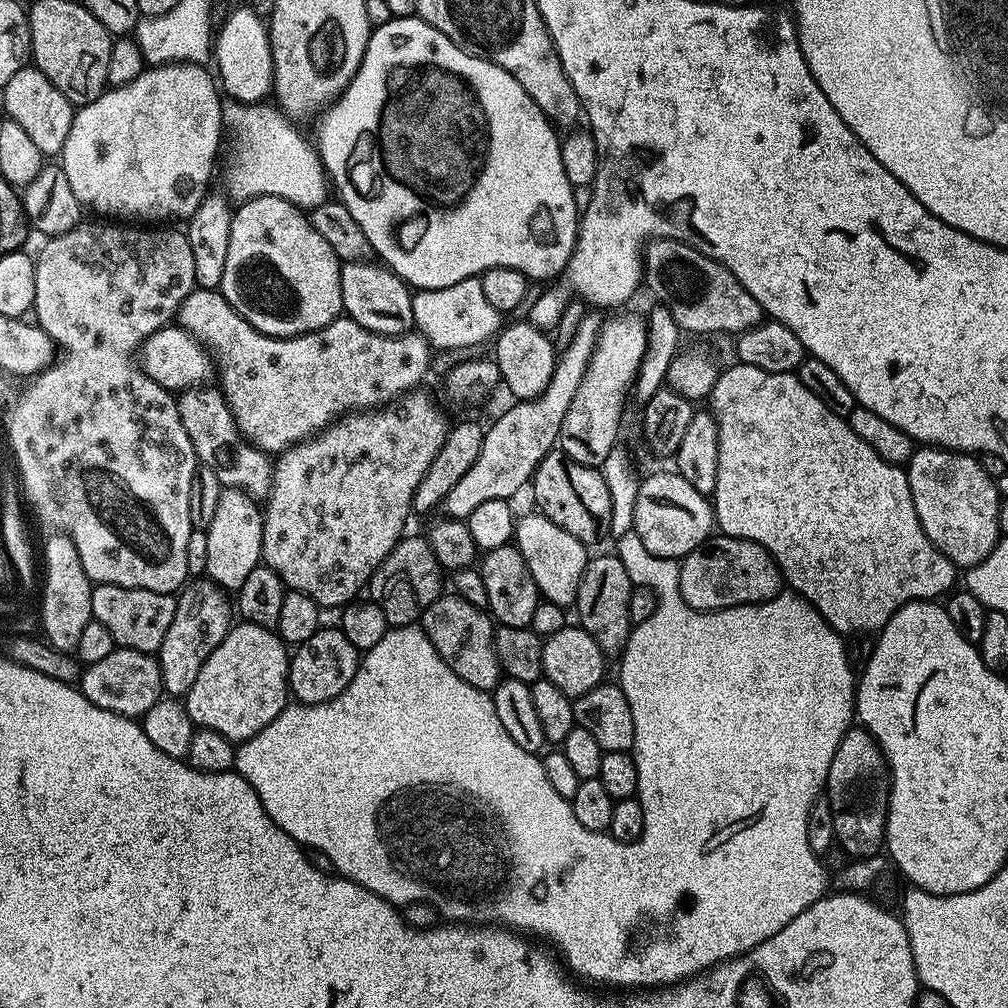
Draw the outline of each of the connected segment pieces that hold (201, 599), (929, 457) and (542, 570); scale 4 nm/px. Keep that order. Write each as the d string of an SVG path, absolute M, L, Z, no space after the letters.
M196 578L185 583L182 591L176 596L174 622L170 622L170 630L166 630L166 638L162 638L158 653L164 692L169 697L183 698L188 695L190 686L194 686L194 678L198 678L198 670L202 670L202 662L210 658L218 642L226 638L229 628L232 627L232 612L234 616L229 593L220 585L207 578Z
M924 446L913 451L912 459L906 465L910 494L914 498L914 510L918 510L918 522L922 522L922 530L943 556L957 569L972 568L982 558L994 550L1000 541L1000 501L1002 493L996 489L997 481L986 474L979 459L966 452L953 452L935 446Z
M539 514L521 515L516 522L514 543L520 549L522 558L534 578L536 588L541 597L558 607L575 605L578 586L582 582L582 574L590 559L589 549L574 534L566 534L562 526L554 526L550 518Z

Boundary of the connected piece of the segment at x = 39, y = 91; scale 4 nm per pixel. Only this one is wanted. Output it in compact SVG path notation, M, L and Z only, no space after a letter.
M25 66L6 82L2 89L4 96L4 108L7 119L13 120L22 130L26 130L27 136L38 146L38 150L44 153L45 157L52 158L52 155L63 153L66 134L70 134L70 126L74 115L74 106L64 97L62 90L46 78L35 66Z

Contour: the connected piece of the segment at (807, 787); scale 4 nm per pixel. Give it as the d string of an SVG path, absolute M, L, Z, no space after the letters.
M631 530L625 532L625 536L617 542L616 548L614 548L615 555L620 557L622 566L626 566L626 574L630 574L633 582L652 582L648 580L656 580L654 588L658 593L654 614L650 614L650 618L646 618L646 622L633 627L632 633L628 636L628 645L625 646L622 655L619 657L619 660L621 660L618 683L626 694L626 702L630 702L630 710L634 718L634 745L638 746L638 786L636 791L642 806L642 814L644 815L644 829L639 840L635 840L632 844L623 844L615 840L614 837L609 836L607 832L586 830L586 826L582 826L582 822L578 822L578 818L574 818L572 801L562 798L562 794L558 794L558 790L554 790L554 786L550 786L550 781L546 779L543 759L535 752L527 752L522 749L517 742L510 738L510 735L506 734L505 727L502 726L502 723L498 720L498 715L495 713L495 704L491 695L478 690L474 686L470 686L470 682L462 682L462 678L458 678L458 674L454 674L454 670L450 670L450 666L446 666L446 662L442 662L438 650L434 650L428 635L424 633L423 628L416 624L401 624L389 627L388 633L378 641L378 646L367 649L361 655L360 665L356 667L356 673L350 682L350 686L346 686L346 690L342 690L342 694L338 694L334 699L327 700L325 704L289 703L288 707L282 709L278 714L278 718L274 718L274 722L270 722L270 726L266 726L258 734L254 734L249 740L243 741L236 748L235 771L239 772L242 778L246 778L250 782L250 786L258 794L266 814L270 814L270 818L275 824L282 830L286 830L286 834L290 834L290 838L294 838L297 844L305 849L313 848L326 854L330 858L333 869L339 875L352 880L356 884L360 884L366 890L378 894L384 900L388 900L397 906L403 906L415 900L429 900L437 906L445 906L444 904L468 904L470 911L481 912L484 916L493 916L496 919L493 921L505 922L507 925L522 930L530 928L538 932L546 932L560 943L561 948L568 954L568 958L576 971L598 980L672 984L677 980L685 979L690 975L706 970L712 964L719 963L722 959L731 959L734 955L748 952L754 946L766 942L766 938L778 934L778 930L782 930L782 926L786 926L794 918L798 918L798 914L802 914L802 909L800 908L800 808L812 808L812 805L816 803L821 793L825 791L828 783L830 762L834 762L834 750L838 750L842 738L854 724L857 681L854 679L854 672L852 676L851 666L848 665L848 656L844 653L843 642L840 641L843 640L841 633L827 624L822 618L820 611L809 600L805 600L802 596L797 596L791 590L781 591L779 596L775 596L773 600L767 600L765 604L743 604L733 608L719 608L717 612L699 612L696 608L691 608L680 596L679 563L675 560L658 558L654 554L650 554L650 550L646 550L646 546L642 546L642 538L638 538L636 532Z

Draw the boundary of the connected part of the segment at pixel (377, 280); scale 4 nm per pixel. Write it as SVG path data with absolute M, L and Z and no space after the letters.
M380 262L341 263L342 306L347 319L379 336L403 336L414 328L413 293L391 268Z

